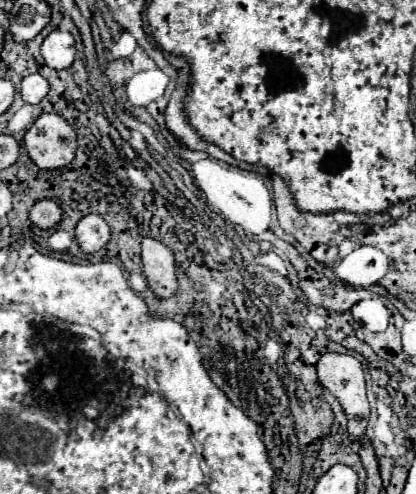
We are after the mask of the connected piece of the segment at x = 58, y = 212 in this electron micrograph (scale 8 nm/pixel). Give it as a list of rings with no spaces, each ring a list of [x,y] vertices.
[[[40,199],[30,209],[30,221],[40,229],[54,229],[60,225],[64,209],[56,199]]]

